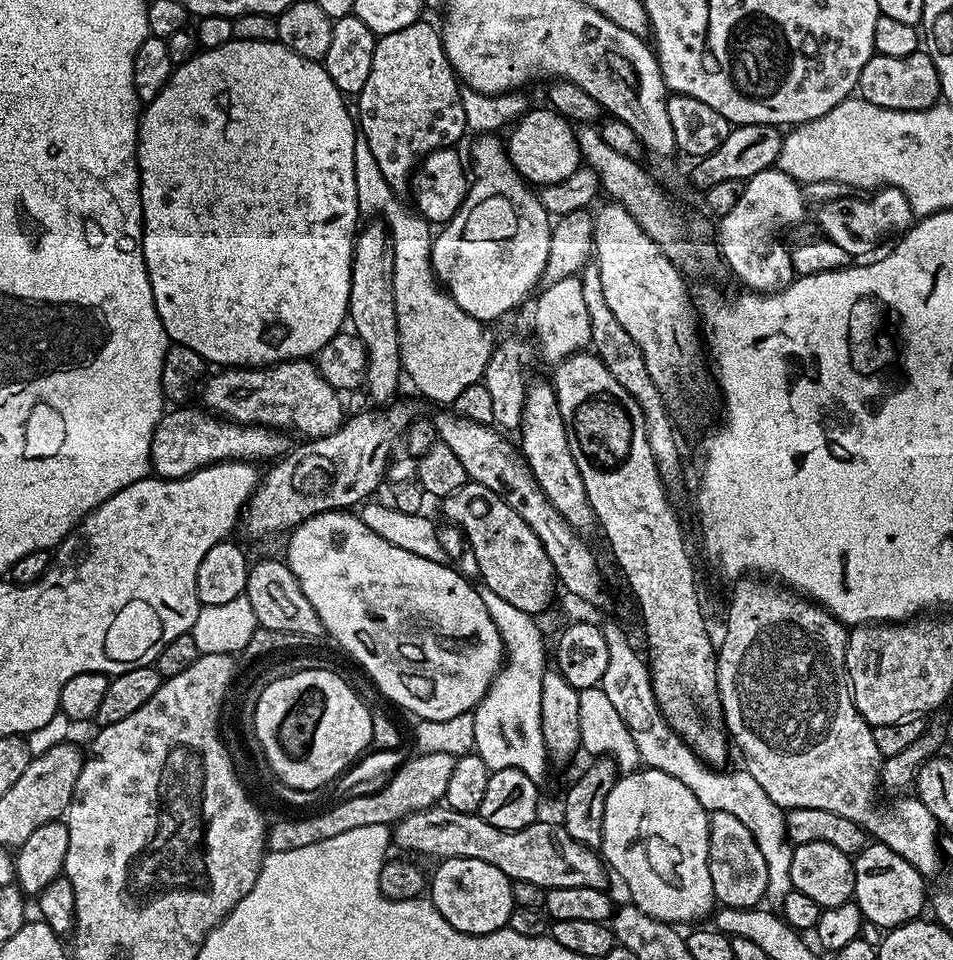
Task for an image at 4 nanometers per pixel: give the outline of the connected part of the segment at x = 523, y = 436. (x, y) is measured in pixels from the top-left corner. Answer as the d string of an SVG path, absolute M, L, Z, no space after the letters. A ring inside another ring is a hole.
M547 379L540 380L537 384L536 381L529 383L518 435L519 451L530 466L538 486L542 486L542 494L550 498L554 510L558 510L558 514L566 518L566 522L576 533L587 534L591 528L595 529L596 515L590 506L590 498L586 498L586 486L582 486L582 474L578 474L574 454L570 454L570 442L566 426L562 422L562 414L558 410L556 392Z

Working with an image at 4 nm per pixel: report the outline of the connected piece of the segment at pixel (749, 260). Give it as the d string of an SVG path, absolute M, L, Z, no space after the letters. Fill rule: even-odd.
M773 166L771 168L767 168L766 170L762 170L758 174L754 174L754 178L750 178L749 180L743 181L744 189L742 190L742 194L738 198L738 203L731 208L730 211L727 212L725 216L719 217L718 223L720 225L715 225L714 228L714 243L718 249L719 255L722 257L722 260L725 260L728 263L728 268L733 272L734 275L737 276L738 279L744 283L743 287L750 292L779 292L781 288L785 288L787 284L791 284L794 279L794 273L792 271L792 263L790 262L789 249L784 248L784 244L779 240L776 235L779 234L783 228L788 228L791 224L796 224L800 219L804 216L804 196L802 193L801 185L797 184L796 181L792 180L786 174L782 174L780 169Z

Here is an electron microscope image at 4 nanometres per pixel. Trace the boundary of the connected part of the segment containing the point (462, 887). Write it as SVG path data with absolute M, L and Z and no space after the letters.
M450 858L435 865L436 873L430 876L430 899L454 930L471 936L481 936L508 927L513 910L512 881L498 866L482 862L478 858Z

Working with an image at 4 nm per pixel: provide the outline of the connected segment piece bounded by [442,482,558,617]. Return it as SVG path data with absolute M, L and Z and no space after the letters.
M469 482L462 485L458 490L454 490L454 494L443 497L444 516L449 525L455 525L463 534L467 546L472 547L472 556L476 559L476 564L480 567L480 576L483 587L494 590L494 594L498 594L498 598L506 598L506 602L510 602L510 606L518 606L518 610L528 612L534 617L539 617L540 612L544 612L552 604L552 591L557 591L558 581L556 571L550 562L550 558L546 554L546 550L542 546L542 542L538 542L538 534L534 534L534 530L530 530L530 526L526 526L526 522L522 522L522 518L513 510L507 502L498 494L494 494L494 490L490 490L486 486L475 482Z

